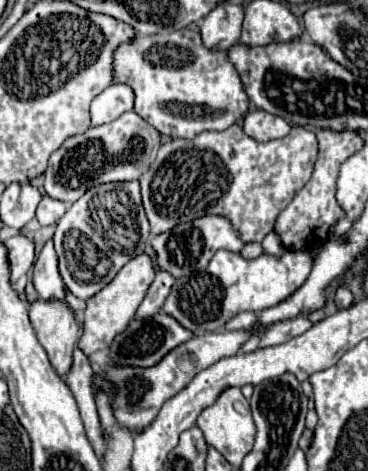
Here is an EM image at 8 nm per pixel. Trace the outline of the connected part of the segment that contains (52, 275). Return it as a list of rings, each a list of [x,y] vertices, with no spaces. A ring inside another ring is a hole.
[[[47,241],[33,265],[33,285],[41,299],[65,299],[65,283],[57,269],[57,253],[53,241]]]

